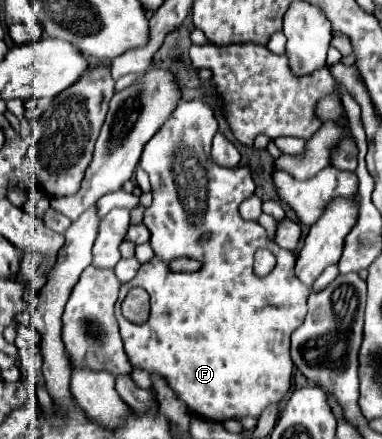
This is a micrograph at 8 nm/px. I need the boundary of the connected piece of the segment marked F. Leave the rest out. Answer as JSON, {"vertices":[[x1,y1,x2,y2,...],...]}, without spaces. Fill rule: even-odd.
{"vertices":[[184,101,146,143,140,167,150,175,154,201,144,209,142,223,150,229,150,245,156,257,140,267,134,281,122,285,116,301,116,319,120,323,120,335,132,367,160,375,178,399,186,403,190,413,202,415,210,421,226,421,246,415,258,419,268,405,282,401,292,387,290,335,306,317,306,299,310,289,294,275,296,255,270,241,262,225,244,221,238,215,238,205,254,195,254,181,248,167,238,165,226,169,212,161,210,145,216,131,216,117,206,103],[258,249,270,249,278,259,268,277,258,277,252,271,254,253],[174,257,196,259,202,267,194,273,172,273,168,269,168,261],[132,287,144,287,150,295,150,319,142,325,126,321,120,313,120,303]]}

